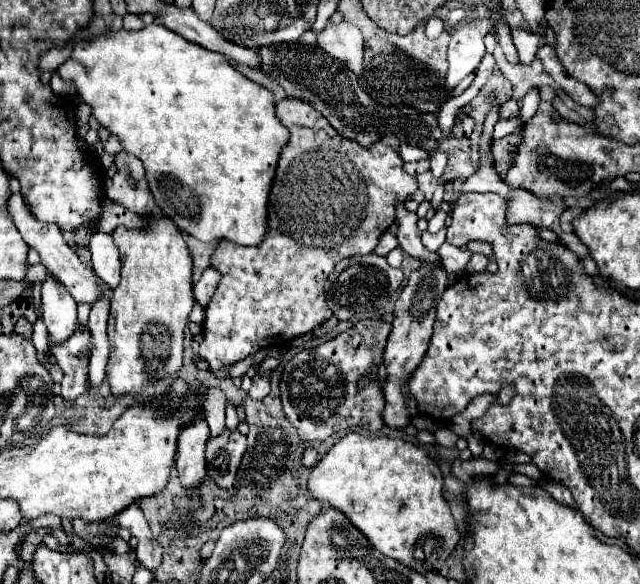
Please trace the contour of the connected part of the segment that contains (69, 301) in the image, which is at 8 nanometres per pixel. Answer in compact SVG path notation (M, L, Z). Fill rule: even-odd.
M49 273L43 281L41 297L43 297L41 313L43 313L43 321L47 325L47 331L49 331L49 343L61 343L75 331L77 303L69 295L69 291L65 291L65 287L61 287L61 283L51 279Z

